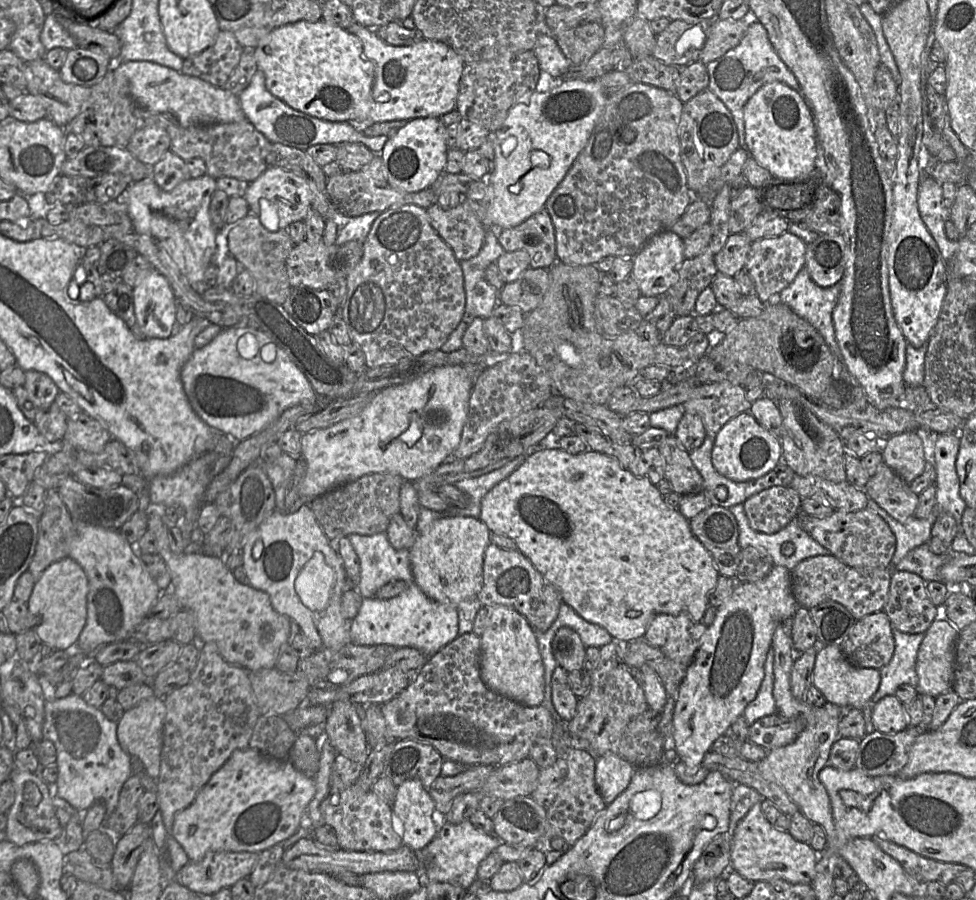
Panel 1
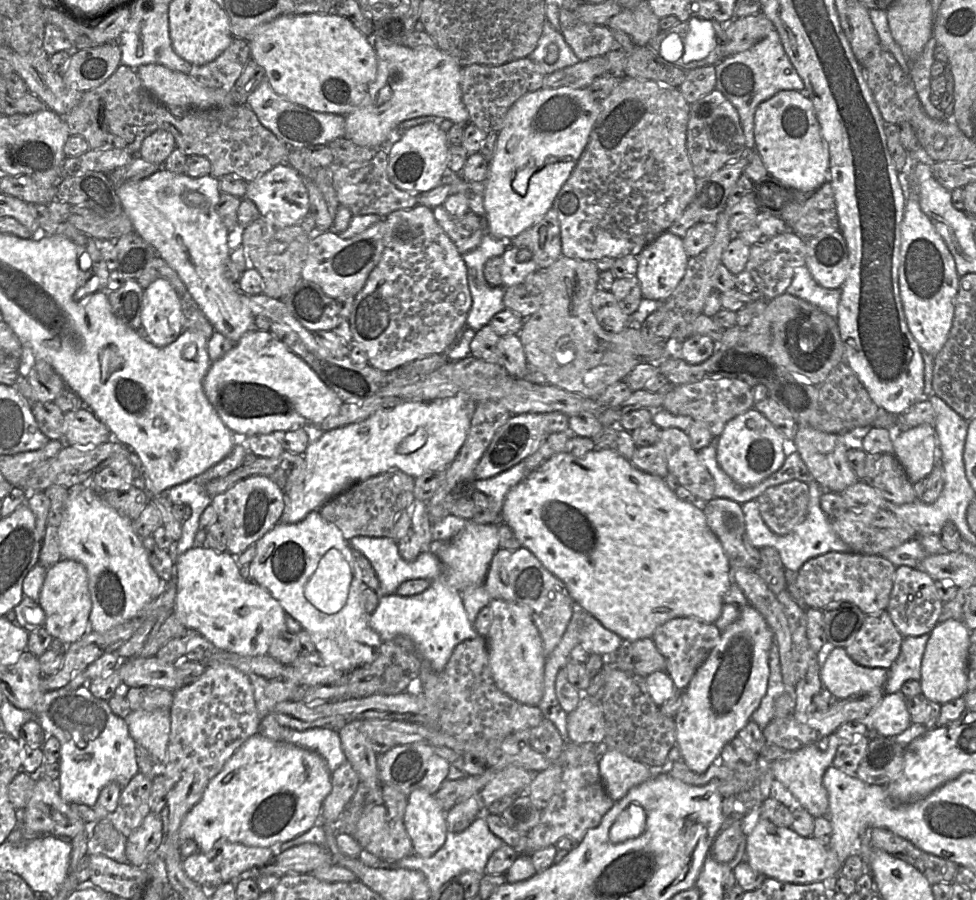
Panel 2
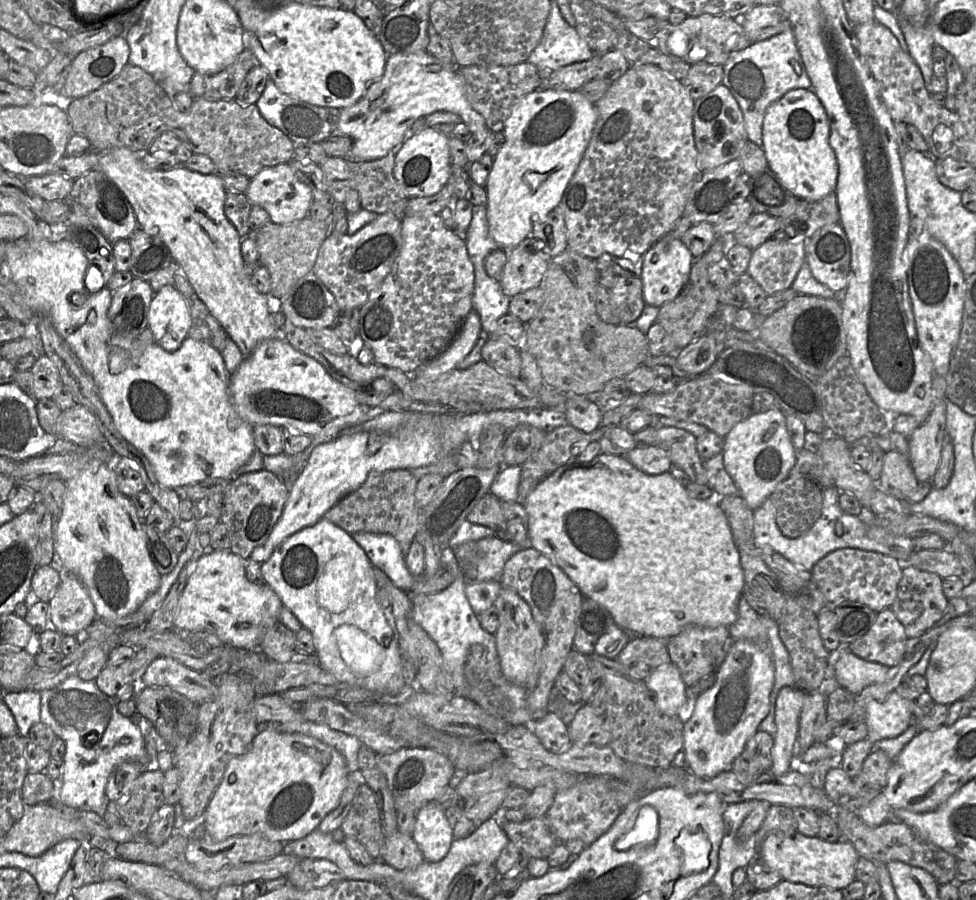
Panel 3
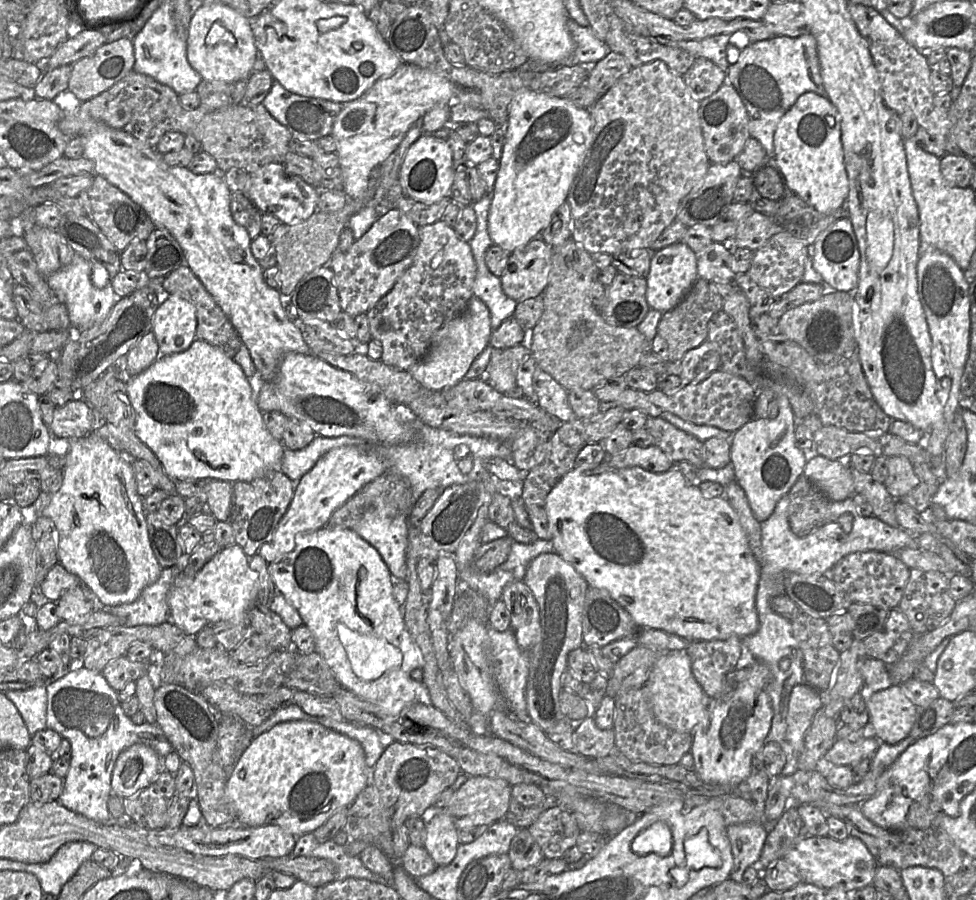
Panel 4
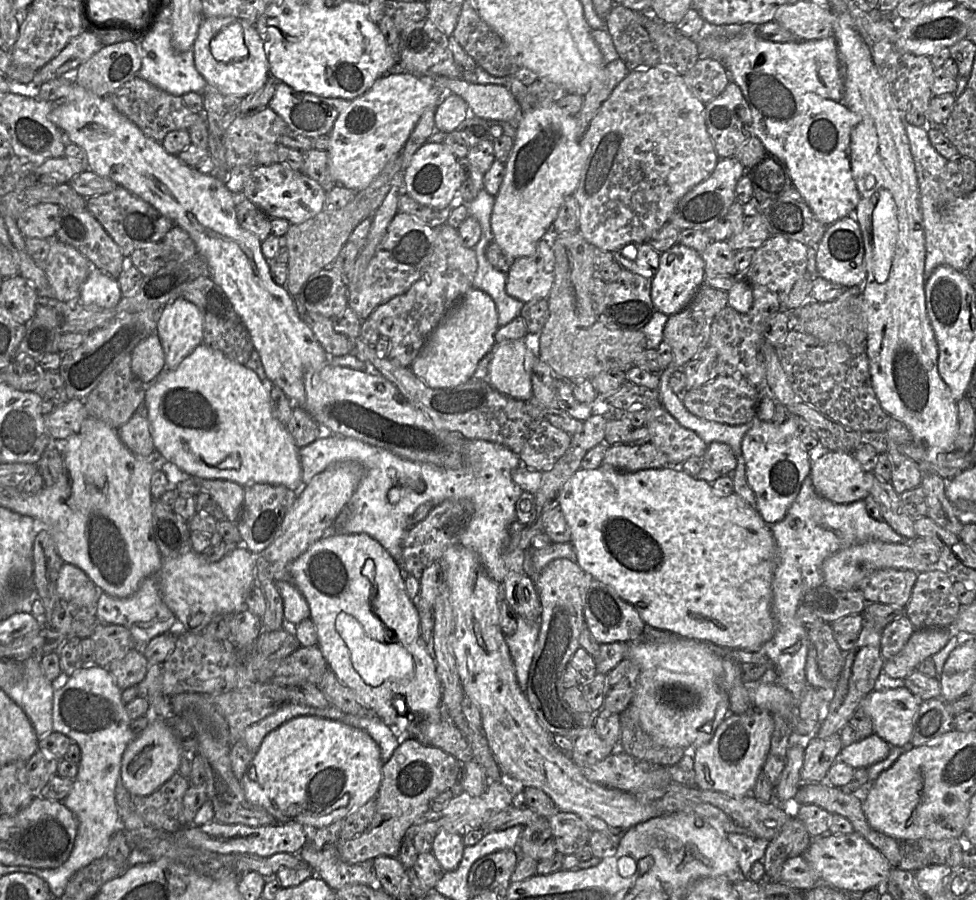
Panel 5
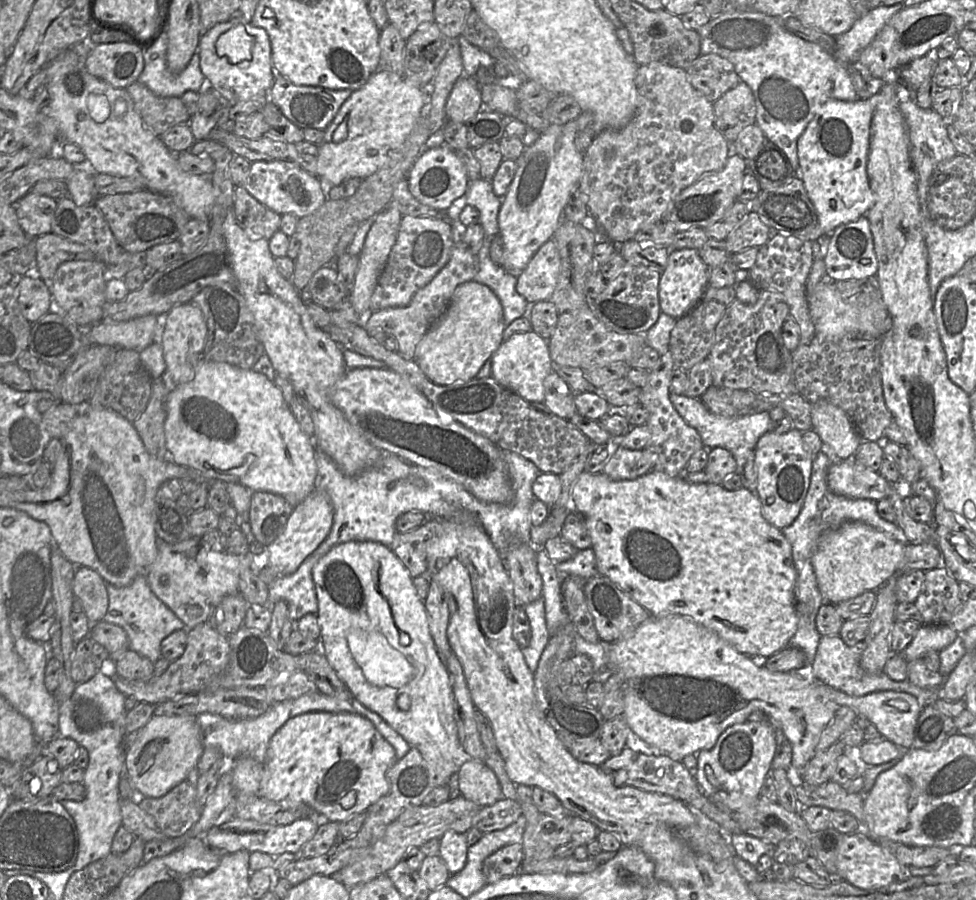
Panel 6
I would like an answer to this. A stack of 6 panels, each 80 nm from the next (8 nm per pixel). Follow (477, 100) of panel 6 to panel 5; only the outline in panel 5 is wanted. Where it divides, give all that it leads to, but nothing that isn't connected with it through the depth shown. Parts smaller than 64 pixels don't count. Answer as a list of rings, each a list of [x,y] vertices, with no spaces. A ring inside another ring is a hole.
[[[449,94],[435,107],[435,128],[450,133],[457,130],[470,114],[471,109],[462,97]]]

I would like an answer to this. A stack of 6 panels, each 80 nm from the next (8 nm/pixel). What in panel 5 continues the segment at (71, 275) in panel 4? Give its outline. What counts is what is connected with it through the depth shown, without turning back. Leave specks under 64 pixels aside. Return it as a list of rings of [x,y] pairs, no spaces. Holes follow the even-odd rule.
[[[93,267],[81,286],[79,301],[86,306],[112,308],[122,297],[117,278]]]

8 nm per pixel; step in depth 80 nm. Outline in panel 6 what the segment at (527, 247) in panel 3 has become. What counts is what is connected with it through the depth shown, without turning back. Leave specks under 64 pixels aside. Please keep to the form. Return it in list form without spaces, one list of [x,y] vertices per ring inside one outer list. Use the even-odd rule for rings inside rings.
[[[550,239],[537,250],[516,277],[516,291],[529,304],[550,300],[558,282],[560,264],[557,245]]]

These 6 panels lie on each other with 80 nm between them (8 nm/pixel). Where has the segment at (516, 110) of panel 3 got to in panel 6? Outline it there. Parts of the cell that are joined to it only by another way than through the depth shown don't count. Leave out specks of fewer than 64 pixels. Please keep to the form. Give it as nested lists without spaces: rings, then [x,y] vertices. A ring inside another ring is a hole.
[[[576,121],[551,124],[539,138],[526,147],[517,161],[517,170],[498,214],[499,235],[503,240],[503,268],[517,277],[532,256],[548,240],[552,239],[560,223],[569,196],[579,187],[583,172],[584,153],[576,145]]]

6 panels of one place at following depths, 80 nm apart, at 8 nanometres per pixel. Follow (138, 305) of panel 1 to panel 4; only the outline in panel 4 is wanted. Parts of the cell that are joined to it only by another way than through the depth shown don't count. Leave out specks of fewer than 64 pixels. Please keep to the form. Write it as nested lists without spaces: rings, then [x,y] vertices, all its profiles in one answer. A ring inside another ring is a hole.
[[[169,294],[155,311],[152,332],[161,355],[186,351],[196,340],[196,329],[196,308],[179,295]]]

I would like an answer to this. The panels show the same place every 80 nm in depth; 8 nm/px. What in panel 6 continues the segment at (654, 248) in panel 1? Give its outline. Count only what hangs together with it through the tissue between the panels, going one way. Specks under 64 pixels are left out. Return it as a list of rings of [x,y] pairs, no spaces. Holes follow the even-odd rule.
[[[670,250],[667,266],[659,281],[659,306],[661,312],[678,319],[692,310],[708,287],[710,268],[703,262],[698,250]]]

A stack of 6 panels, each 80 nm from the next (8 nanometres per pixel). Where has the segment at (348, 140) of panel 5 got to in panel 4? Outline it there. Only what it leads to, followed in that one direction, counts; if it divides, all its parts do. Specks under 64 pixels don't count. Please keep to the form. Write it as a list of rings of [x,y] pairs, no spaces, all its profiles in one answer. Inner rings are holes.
[[[402,63],[392,74],[377,80],[362,96],[346,103],[334,122],[332,136],[336,140],[336,154],[344,179],[344,192],[348,199],[364,196],[374,170],[397,149],[409,129],[421,122],[423,116],[436,105],[452,104],[456,100],[458,89],[460,87],[455,83],[432,70]]]

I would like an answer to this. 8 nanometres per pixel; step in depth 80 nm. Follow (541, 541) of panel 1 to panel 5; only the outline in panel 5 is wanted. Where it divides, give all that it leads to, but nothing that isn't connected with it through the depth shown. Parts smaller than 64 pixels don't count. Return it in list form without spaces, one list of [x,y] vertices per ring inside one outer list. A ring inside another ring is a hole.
[[[600,466],[596,469],[584,469],[580,468],[561,488],[558,497],[558,508],[565,517],[567,524],[571,530],[571,545],[575,551],[575,562],[587,572],[593,579],[601,581],[609,586],[611,586],[617,594],[626,602],[631,604],[639,613],[642,620],[648,626],[648,628],[656,628],[674,633],[678,636],[683,636],[690,639],[695,639],[699,641],[709,642],[719,647],[731,648],[731,649],[742,649],[745,651],[757,652],[760,650],[762,645],[770,640],[774,633],[774,619],[771,611],[772,604],[772,578],[774,570],[777,563],[777,552],[775,541],[770,529],[770,525],[764,522],[760,516],[757,508],[753,508],[749,503],[747,503],[742,497],[736,493],[731,493],[730,495],[719,495],[717,494],[711,486],[711,483],[704,480],[698,480],[695,477],[691,477],[686,474],[679,467],[667,466],[662,469],[647,469],[640,470],[637,472],[623,472],[616,470],[609,466]]]

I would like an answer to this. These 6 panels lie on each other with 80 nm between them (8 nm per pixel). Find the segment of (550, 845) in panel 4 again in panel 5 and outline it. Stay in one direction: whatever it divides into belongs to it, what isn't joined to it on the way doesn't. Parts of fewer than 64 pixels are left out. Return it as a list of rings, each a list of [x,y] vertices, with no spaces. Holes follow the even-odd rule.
[[[558,811],[548,818],[555,840],[556,852],[563,855],[575,854],[588,844],[592,830],[576,814]]]

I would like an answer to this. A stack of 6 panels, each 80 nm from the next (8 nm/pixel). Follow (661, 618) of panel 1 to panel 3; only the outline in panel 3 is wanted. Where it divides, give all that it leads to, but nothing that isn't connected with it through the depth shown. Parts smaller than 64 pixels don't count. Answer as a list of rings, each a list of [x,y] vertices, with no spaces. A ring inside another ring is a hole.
[[[688,626],[677,635],[666,639],[666,647],[670,662],[677,666],[683,682],[688,687],[696,685],[709,676],[715,675],[734,640],[726,626]]]

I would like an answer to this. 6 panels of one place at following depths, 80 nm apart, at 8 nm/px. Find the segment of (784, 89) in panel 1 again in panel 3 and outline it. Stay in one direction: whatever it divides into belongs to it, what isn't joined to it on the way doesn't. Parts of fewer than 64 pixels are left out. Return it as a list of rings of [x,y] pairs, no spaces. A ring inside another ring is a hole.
[[[794,89],[773,103],[765,112],[762,125],[762,149],[768,170],[779,180],[784,190],[806,201],[818,201],[835,192],[838,178],[836,155],[829,144],[830,122],[816,94],[804,89]]]

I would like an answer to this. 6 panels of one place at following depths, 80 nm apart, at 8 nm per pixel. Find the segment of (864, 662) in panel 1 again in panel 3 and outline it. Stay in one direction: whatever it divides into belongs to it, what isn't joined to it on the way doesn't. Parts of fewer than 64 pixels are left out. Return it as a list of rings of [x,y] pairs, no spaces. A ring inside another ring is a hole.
[[[891,609],[878,613],[868,632],[848,645],[848,649],[857,657],[894,666],[900,660],[908,638],[904,626]]]

